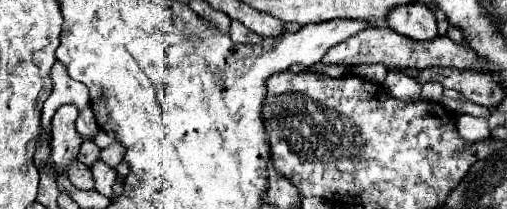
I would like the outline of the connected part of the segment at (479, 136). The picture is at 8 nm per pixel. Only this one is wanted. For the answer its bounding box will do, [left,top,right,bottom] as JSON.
[457,116,491,142]

